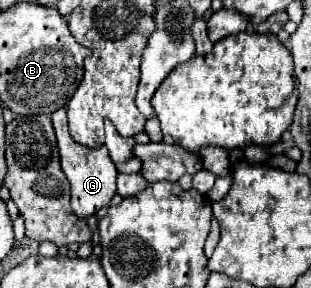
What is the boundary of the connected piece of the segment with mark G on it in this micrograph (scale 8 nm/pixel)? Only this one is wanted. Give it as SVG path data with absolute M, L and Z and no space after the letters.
M60 108L52 114L52 126L56 132L62 170L70 182L70 188L72 188L72 210L74 210L74 214L80 218L86 218L86 216L96 214L100 208L110 206L110 200L116 194L118 172L114 168L114 162L108 158L108 150L106 148L86 148L86 146L76 144L68 132L68 120L66 120L64 108Z

